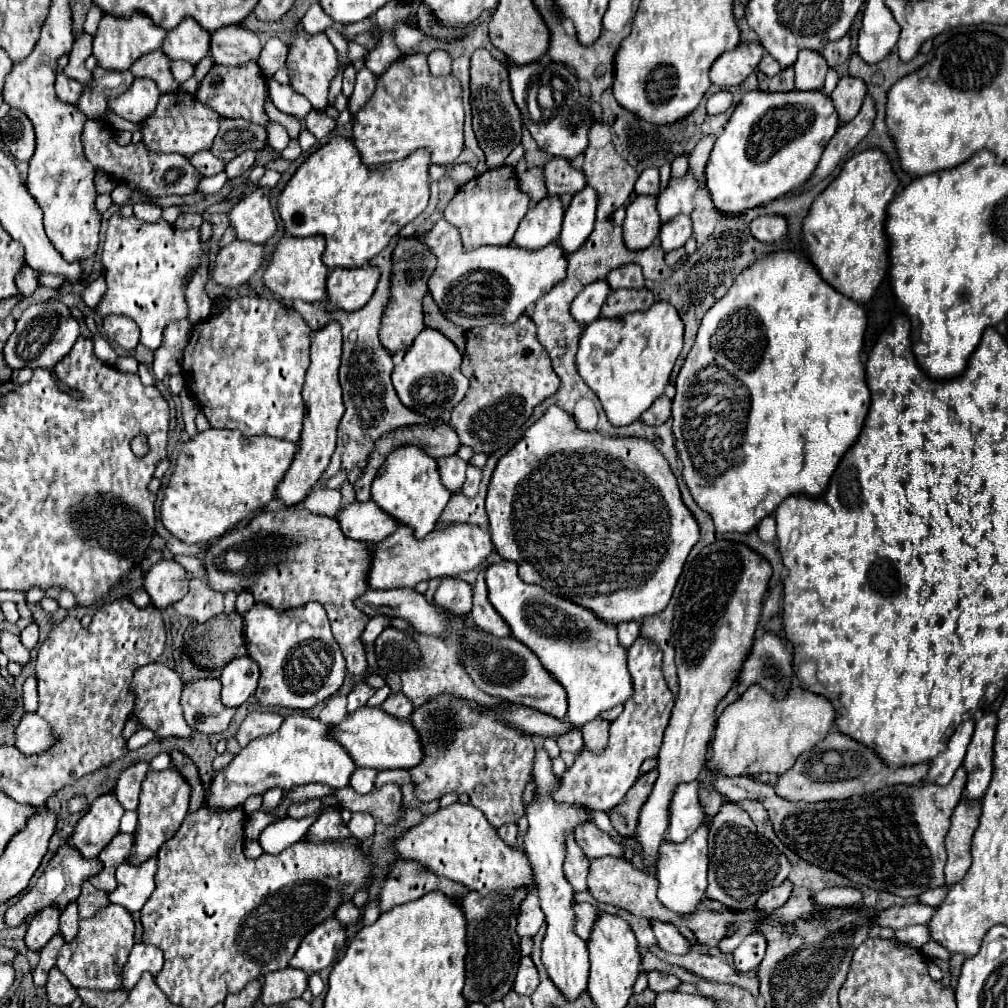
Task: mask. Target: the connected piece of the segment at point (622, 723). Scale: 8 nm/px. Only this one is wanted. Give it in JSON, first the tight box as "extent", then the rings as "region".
{"extent":[553,638,675,812],"region":[[[639,638],[629,648],[629,668],[631,668],[631,678],[635,684],[635,696],[627,700],[623,714],[611,724],[609,744],[605,752],[595,756],[583,748],[575,764],[561,776],[561,788],[553,792],[555,800],[579,802],[579,804],[591,806],[593,810],[611,812],[615,806],[623,802],[627,790],[637,780],[639,766],[647,758],[657,758],[661,742],[663,742],[663,732],[667,728],[667,722],[675,704],[675,698],[671,690],[667,688],[661,674],[661,658],[663,658],[661,650],[655,648],[645,638]]]}

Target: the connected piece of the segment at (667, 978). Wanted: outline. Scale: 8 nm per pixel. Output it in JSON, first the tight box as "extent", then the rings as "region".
{"extent":[649,972,681,994],"region":[[[649,972],[649,988],[653,988],[655,994],[663,994],[663,992],[677,992],[681,980],[673,974],[665,974],[665,972]]]}

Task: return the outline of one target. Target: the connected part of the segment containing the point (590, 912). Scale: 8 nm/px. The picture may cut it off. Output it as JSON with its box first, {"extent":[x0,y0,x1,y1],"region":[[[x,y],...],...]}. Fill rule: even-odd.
{"extent":[573,904,601,940],"region":[[[575,904],[573,910],[575,910],[575,916],[577,916],[577,924],[575,924],[577,936],[581,936],[583,940],[589,940],[589,934],[591,934],[591,930],[593,930],[601,912],[591,904]]]}

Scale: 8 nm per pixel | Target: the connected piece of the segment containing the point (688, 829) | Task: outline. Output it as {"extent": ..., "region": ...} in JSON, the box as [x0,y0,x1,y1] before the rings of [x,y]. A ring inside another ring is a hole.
{"extent":[665,782,705,842],"region":[[[699,782],[677,784],[671,806],[669,806],[669,826],[665,838],[671,842],[683,842],[695,828],[705,820],[705,808],[699,800]]]}

